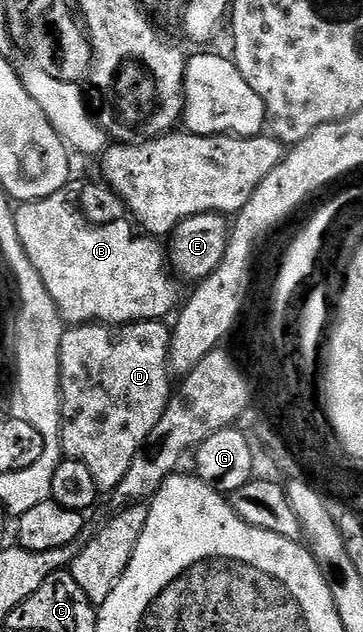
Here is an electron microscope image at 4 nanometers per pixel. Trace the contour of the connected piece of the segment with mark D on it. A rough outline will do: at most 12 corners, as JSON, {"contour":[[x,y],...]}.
{"contour":[[163,320],[65,328],[60,447],[111,494],[174,381]]}

